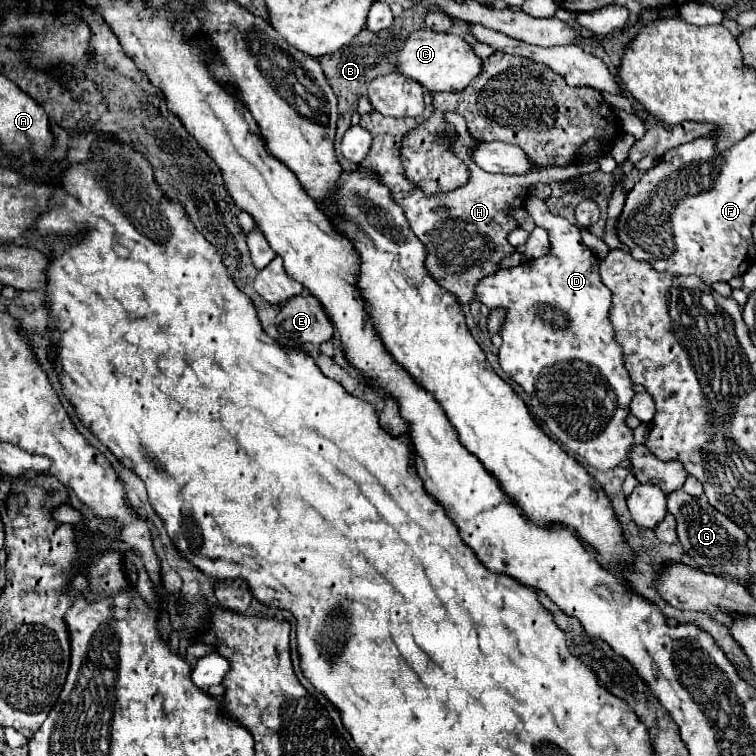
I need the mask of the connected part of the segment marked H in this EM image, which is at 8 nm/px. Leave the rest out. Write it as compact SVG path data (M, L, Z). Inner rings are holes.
M372 110L364 116L360 116L360 126L366 128L372 136L372 148L368 156L360 162L360 168L370 170L378 176L378 182L390 188L392 200L404 210L404 216L416 234L416 238L426 248L426 270L430 276L450 294L458 298L460 304L470 304L476 300L476 284L498 272L500 262L508 258L514 252L514 246L508 242L508 234L518 228L516 218L510 214L514 208L522 208L530 188L538 182L554 182L554 180L566 180L570 176L582 176L598 170L598 162L594 160L582 160L568 168L542 168L538 172L530 172L526 176L508 176L508 174L490 174L484 172L470 160L470 148L477 144L460 114L448 112L446 122L450 122L456 128L458 134L450 147L452 152L462 160L468 168L470 178L468 184L450 193L440 196L424 196L420 190L414 190L414 186L406 186L406 178L402 178L402 166L398 162L398 142L402 142L402 134L410 130L410 126L416 126L416 118L386 118L380 112ZM438 208L444 208L446 212L438 212ZM510 250L510 252L504 252Z

